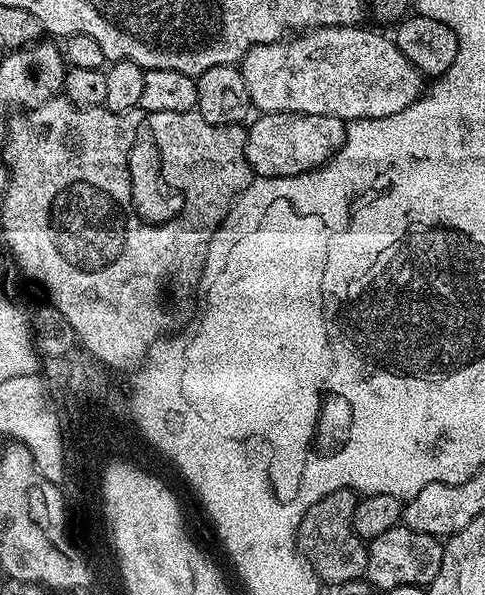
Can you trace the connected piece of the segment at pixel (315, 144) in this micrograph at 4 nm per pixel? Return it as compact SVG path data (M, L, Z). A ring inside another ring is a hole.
M262 113L249 124L246 133L246 156L255 176L275 179L303 175L305 171L313 171L328 162L345 141L346 123L335 115Z

